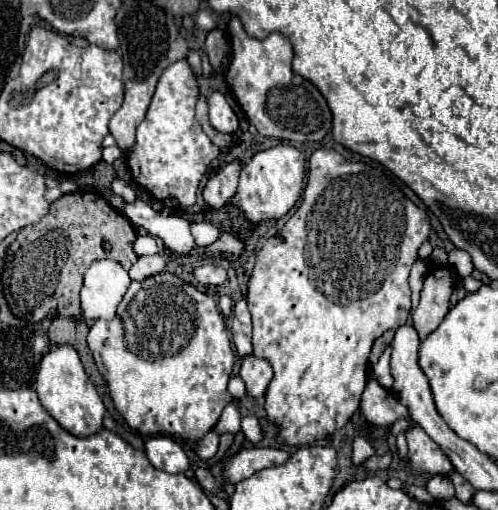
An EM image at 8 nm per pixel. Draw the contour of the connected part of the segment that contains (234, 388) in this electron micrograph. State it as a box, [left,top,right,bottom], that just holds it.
[229,375,247,399]

